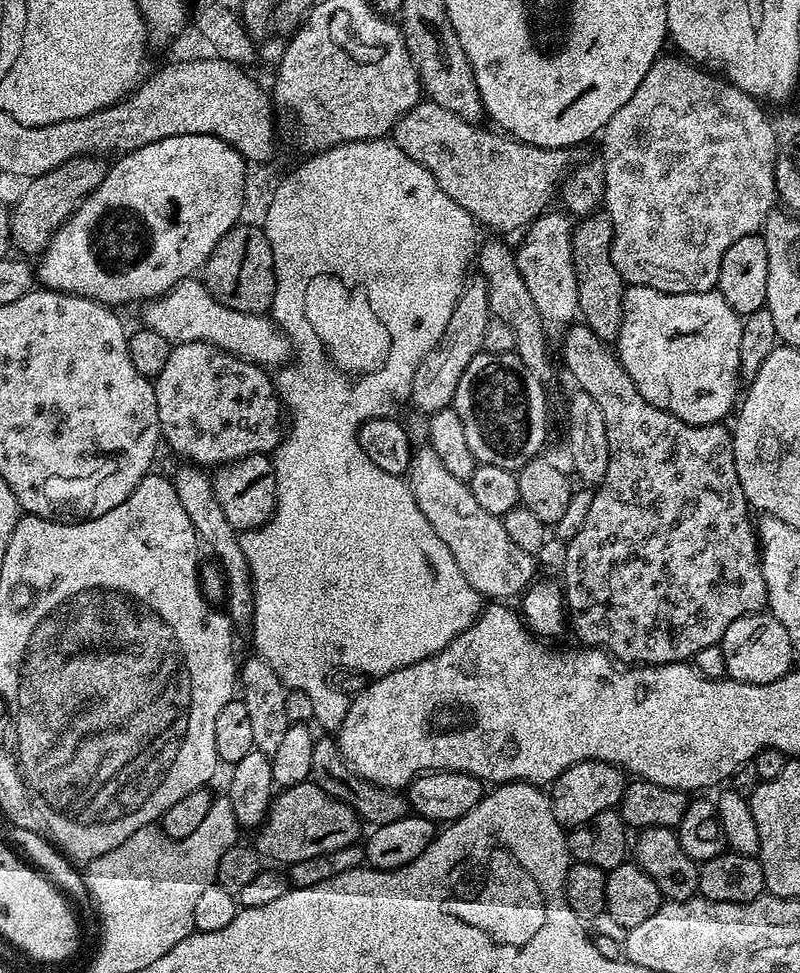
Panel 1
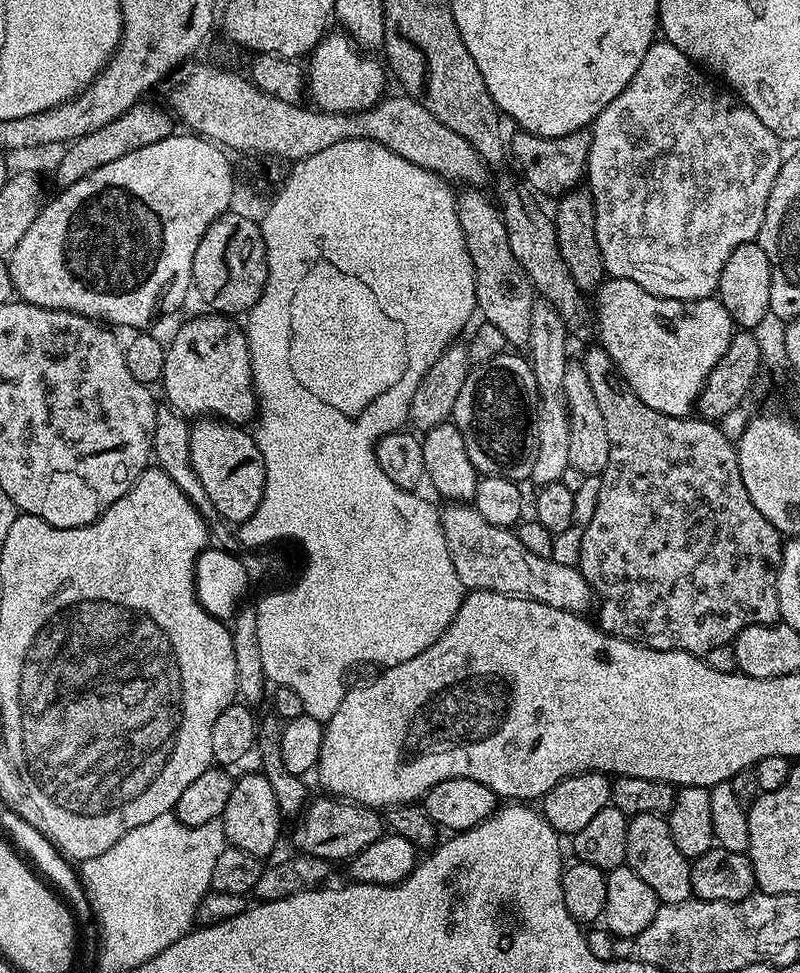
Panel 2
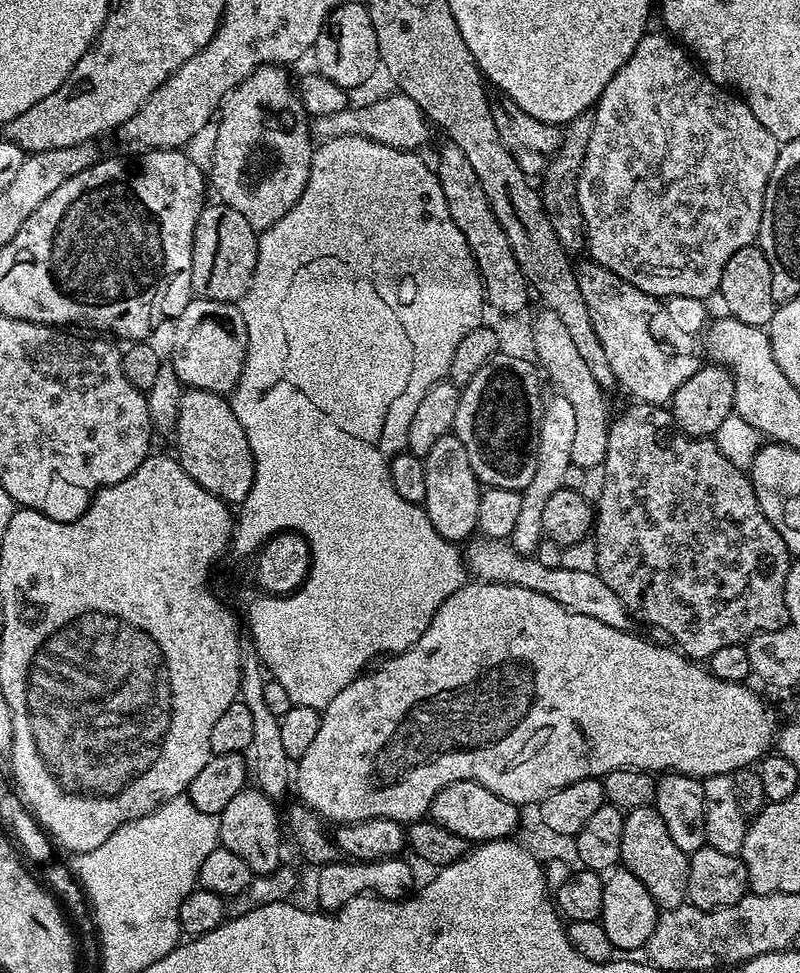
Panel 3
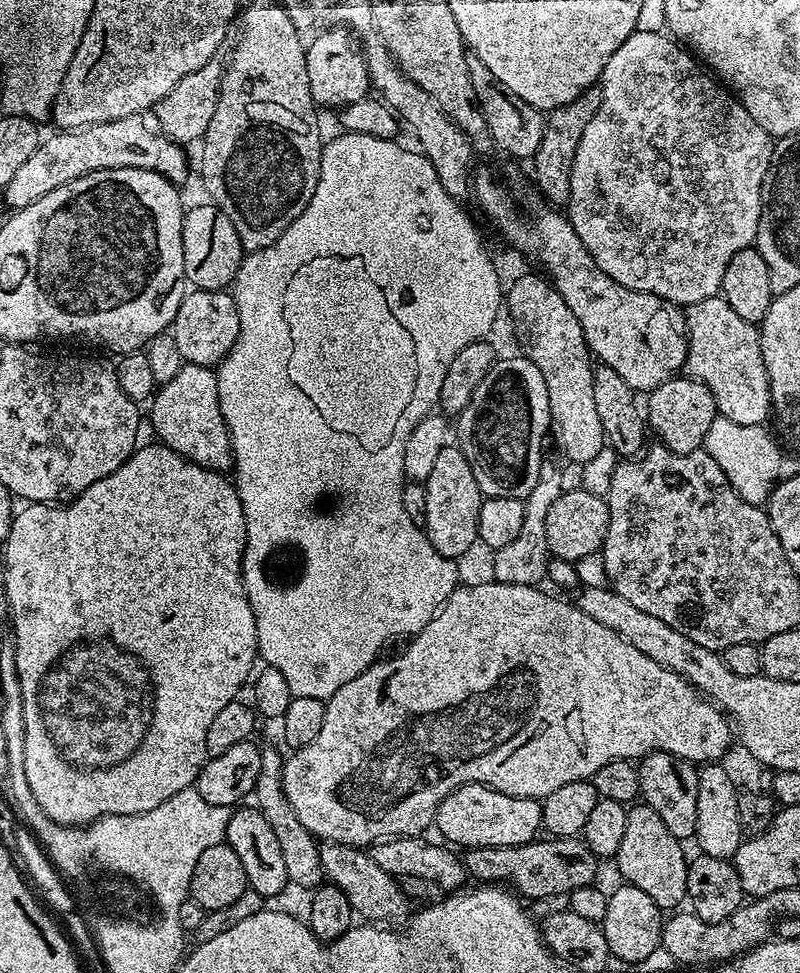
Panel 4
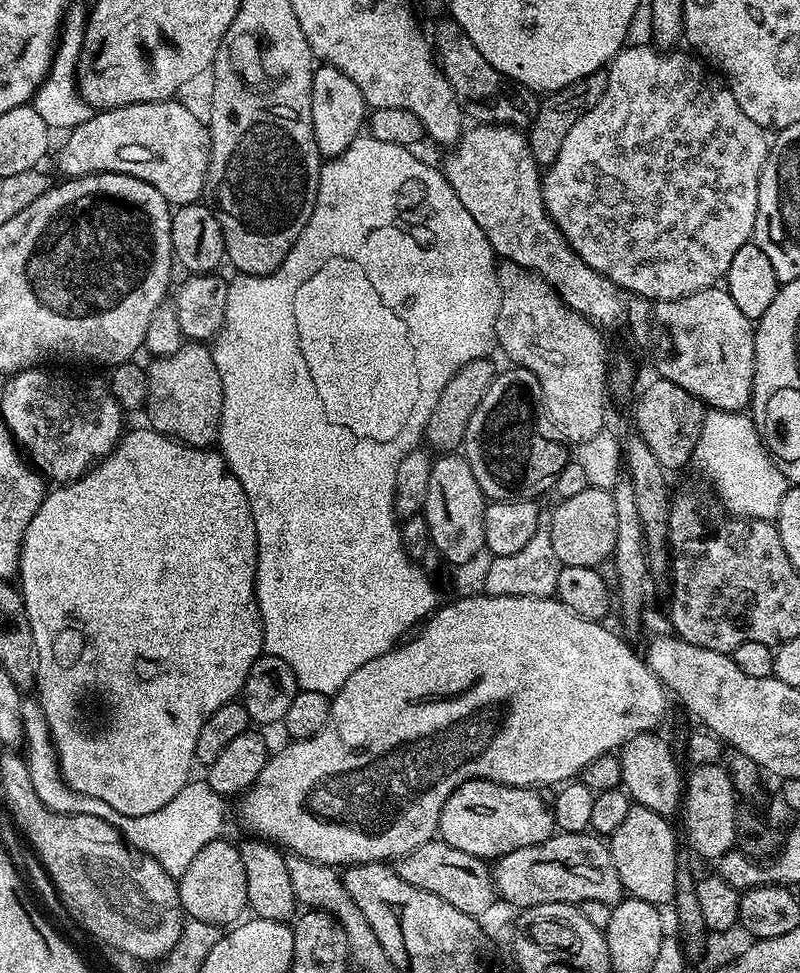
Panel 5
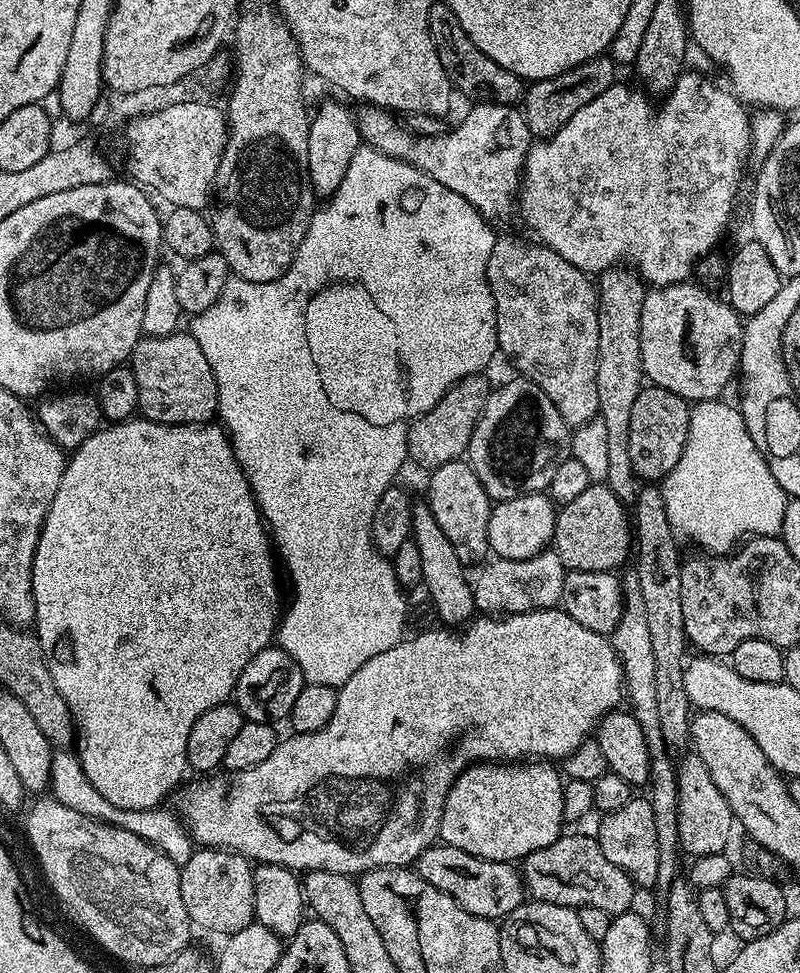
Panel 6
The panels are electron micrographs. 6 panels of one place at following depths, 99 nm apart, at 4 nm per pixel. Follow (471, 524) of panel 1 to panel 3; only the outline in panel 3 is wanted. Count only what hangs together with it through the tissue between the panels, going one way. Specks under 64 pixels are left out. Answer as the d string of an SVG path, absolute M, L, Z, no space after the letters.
M476 538L467 545L466 564L473 577L490 584L513 584L522 586L526 590L534 590L538 594L546 594L546 598L554 598L566 610L574 614L586 614L586 618L598 618L598 622L606 622L606 626L614 626L614 630L629 631L634 624L633 617L628 608L602 582L602 578L594 570L588 572L584 568L551 568L542 566L542 562L536 560L535 555L523 556L518 550L514 550L511 543L502 540L490 540L487 538Z

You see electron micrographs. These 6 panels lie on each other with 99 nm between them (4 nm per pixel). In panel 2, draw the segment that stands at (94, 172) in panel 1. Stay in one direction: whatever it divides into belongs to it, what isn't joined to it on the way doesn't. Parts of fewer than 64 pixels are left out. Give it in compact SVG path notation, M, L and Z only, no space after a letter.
M141 102L135 104L126 114L114 118L114 122L106 122L99 130L94 130L82 138L73 140L63 149L60 161L56 164L56 180L60 188L68 188L74 182L86 178L86 174L94 174L98 166L106 166L106 162L114 162L114 158L122 158L122 154L130 154L142 146L150 146L150 142L162 142L162 138L173 135L173 117L167 107L159 108L156 104Z

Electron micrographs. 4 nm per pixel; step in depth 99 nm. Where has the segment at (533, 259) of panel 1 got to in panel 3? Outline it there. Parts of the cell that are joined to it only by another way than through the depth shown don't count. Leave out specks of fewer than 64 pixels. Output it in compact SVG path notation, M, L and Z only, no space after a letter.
M559 394L545 399L540 413L540 429L536 443L536 461L534 462L534 478L530 478L530 486L521 492L522 507L518 510L518 519L514 522L514 534L510 538L514 550L523 556L531 556L541 540L545 539L542 530L542 510L546 507L548 499L563 487L562 477L566 468L573 464L570 458L570 446L574 442L574 410L566 398Z

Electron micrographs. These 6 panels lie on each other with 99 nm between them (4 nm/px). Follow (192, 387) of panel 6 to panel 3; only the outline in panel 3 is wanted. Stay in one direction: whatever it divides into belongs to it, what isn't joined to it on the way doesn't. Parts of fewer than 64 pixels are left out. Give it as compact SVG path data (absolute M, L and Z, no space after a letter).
M187 389L178 406L174 439L174 455L182 470L186 470L202 490L210 490L210 494L229 506L243 504L246 494L250 494L250 486L254 486L256 463L250 442L246 442L246 430L242 430L238 418L234 418L231 403L221 393Z

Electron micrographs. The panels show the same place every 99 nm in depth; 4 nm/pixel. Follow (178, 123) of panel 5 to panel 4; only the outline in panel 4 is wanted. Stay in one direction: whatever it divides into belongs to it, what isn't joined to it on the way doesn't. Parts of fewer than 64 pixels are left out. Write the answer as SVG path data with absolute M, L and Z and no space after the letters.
M143 115L114 118L114 122L98 122L71 130L56 130L53 136L45 135L38 150L30 154L29 160L2 189L2 196L9 204L9 209L30 206L30 202L38 202L42 194L50 194L50 190L58 190L58 186L66 186L66 182L74 182L74 178L82 178L107 168L154 170L172 184L183 185L183 180L188 176L188 156L184 153L187 151L151 123L148 125L144 119Z

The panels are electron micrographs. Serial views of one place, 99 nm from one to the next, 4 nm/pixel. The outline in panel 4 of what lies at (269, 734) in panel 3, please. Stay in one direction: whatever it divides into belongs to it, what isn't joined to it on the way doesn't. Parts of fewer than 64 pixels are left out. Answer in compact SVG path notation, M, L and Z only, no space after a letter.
M261 747L262 770L258 770L258 782L254 793L255 807L259 808L262 818L270 822L270 827L274 829L274 835L278 838L278 846L282 850L282 863L286 866L286 874L293 885L300 888L312 890L324 880L324 871L320 861L320 850L315 836L298 822L294 814L294 806L290 806L290 800L286 798L284 787L282 786L282 774L284 773L285 757L280 756L276 748Z

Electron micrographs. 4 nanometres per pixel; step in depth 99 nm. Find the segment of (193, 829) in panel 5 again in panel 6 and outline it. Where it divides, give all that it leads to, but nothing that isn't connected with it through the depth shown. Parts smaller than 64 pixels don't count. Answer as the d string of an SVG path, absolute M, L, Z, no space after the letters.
M53 751L50 792L55 800L62 802L62 806L70 806L70 810L78 810L78 814L86 814L95 820L103 820L105 824L113 824L138 834L147 844L152 844L166 853L178 866L182 866L192 857L194 841L188 835L184 821L175 811L164 812L163 807L146 810L122 810L114 807L110 802L106 802L106 798L98 794L98 790L94 790L94 786L90 786L86 774L80 769L80 757L75 751Z

